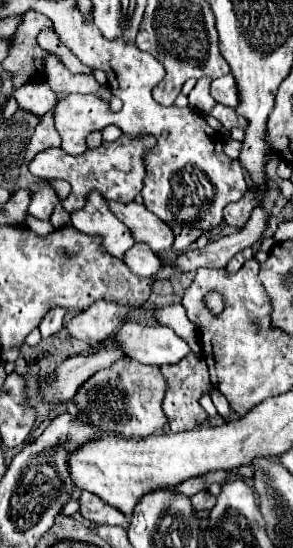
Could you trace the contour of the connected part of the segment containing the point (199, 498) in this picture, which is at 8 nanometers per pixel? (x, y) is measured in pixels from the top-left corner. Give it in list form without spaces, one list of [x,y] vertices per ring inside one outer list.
[[[200,491],[200,493],[196,493],[190,501],[192,501],[192,505],[194,505],[196,511],[210,511],[210,509],[214,507],[216,497],[210,495],[208,491]]]

